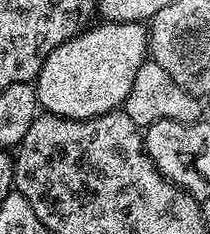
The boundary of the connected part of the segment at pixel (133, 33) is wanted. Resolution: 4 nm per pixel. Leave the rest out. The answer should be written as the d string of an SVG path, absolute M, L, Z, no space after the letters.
M138 21L98 24L92 24L70 41L61 43L61 47L49 51L33 82L40 110L80 121L112 113L126 101L137 67L149 57L148 26Z

